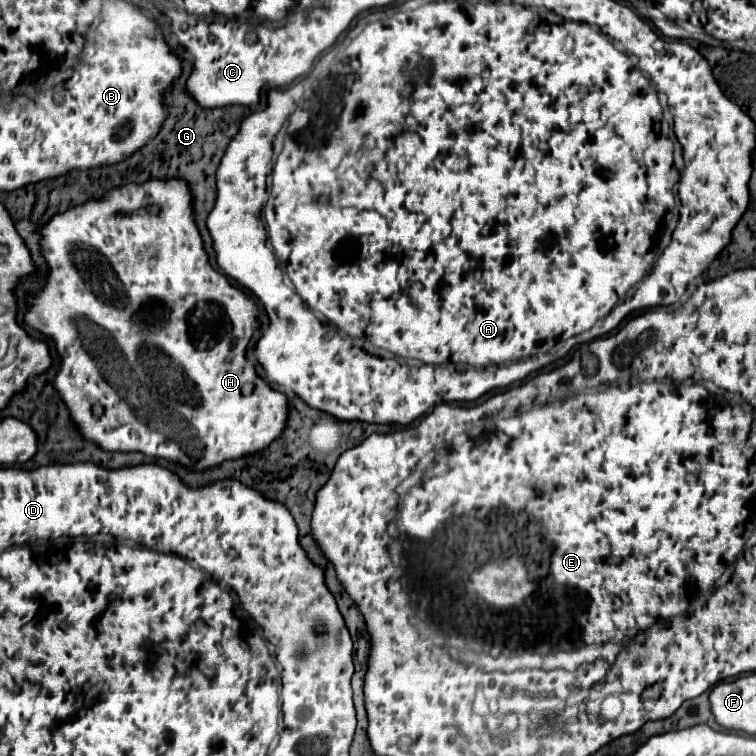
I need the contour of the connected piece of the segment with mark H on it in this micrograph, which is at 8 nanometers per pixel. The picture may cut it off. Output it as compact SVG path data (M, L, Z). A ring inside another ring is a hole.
M151 180L151 182L145 182L145 184L141 184L141 186L129 184L129 186L111 190L103 200L91 200L91 202L87 202L87 204L81 204L81 206L77 206L77 208L71 208L71 210L67 210L67 212L63 212L63 214L53 216L53 220L41 230L41 238L43 238L43 250L45 250L45 258L47 258L47 262L49 262L51 272L49 272L49 282L47 282L47 286L45 286L41 292L31 294L31 300L29 300L29 302L31 302L31 314L25 314L25 322L27 322L29 326L33 326L35 330L41 330L45 336L49 336L49 338L55 340L57 352L59 352L61 358L63 358L63 366L59 368L59 374L55 376L55 388L57 388L57 392L63 396L63 402L67 404L67 408L69 408L69 412L71 412L71 418L73 418L73 422L79 426L79 432L83 434L83 438L87 438L87 440L91 440L91 442L97 442L103 450L109 450L109 452L133 452L133 450L135 450L135 452L143 452L143 454L147 454L147 456L161 456L161 458L165 458L165 460L175 460L175 462L179 462L179 464L183 464L183 466L187 466L187 468L193 468L193 470L205 470L205 468L211 468L211 466L221 464L221 462L225 462L225 460L237 460L239 456L247 456L247 454L251 454L251 452L259 452L259 450L263 450L265 446L269 446L275 438L279 438L279 432L283 432L283 420L287 420L287 398L285 398L283 394L271 390L269 384L267 384L263 378L257 376L255 368L253 368L251 362L245 358L245 348L247 348L247 344L249 344L253 332L255 332L257 326L259 326L259 324L257 324L257 306L255 306L239 288L231 286L229 280L227 280L221 272L217 272L217 270L211 268L211 264L209 264L209 260L207 260L207 254L205 254L205 250L203 250L203 244L201 244L201 234L199 234L199 230L197 230L197 226L195 226L195 220L193 220L191 194L189 194L189 188L187 188L187 184L185 184L183 180L169 180L169 182L165 182L165 180ZM97 402L101 404L103 410L97 410L97 412L95 412L95 404L97 404Z

